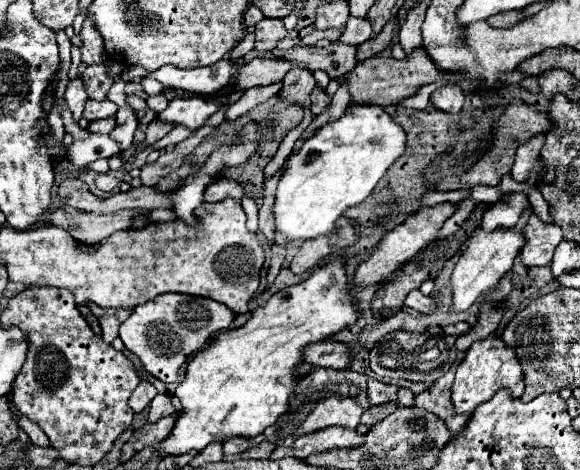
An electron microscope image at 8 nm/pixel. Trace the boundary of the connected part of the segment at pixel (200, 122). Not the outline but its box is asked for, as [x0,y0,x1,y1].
[157,97,223,131]

